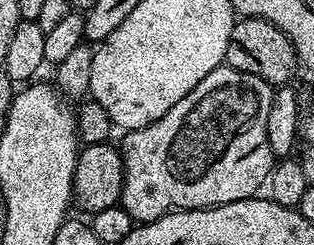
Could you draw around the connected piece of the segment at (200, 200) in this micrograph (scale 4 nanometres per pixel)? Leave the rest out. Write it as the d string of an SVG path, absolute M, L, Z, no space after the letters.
M221 65L215 67L206 77L202 77L202 81L198 81L198 85L194 85L194 89L190 89L190 93L186 93L186 97L182 97L182 101L178 101L178 105L174 105L174 109L170 109L170 113L158 117L158 121L154 121L142 129L127 132L123 136L124 140L119 140L118 143L120 155L124 159L124 184L122 185L119 206L124 207L126 213L130 213L130 217L137 224L142 224L153 223L156 219L170 214L173 210L200 211L204 207L220 207L223 203L253 198L259 192L256 190L259 187L261 190L267 184L274 166L274 156L268 144L268 134L266 133L266 117L270 117L273 90L273 84L262 81L262 77L254 77L254 73L242 73L233 67Z

